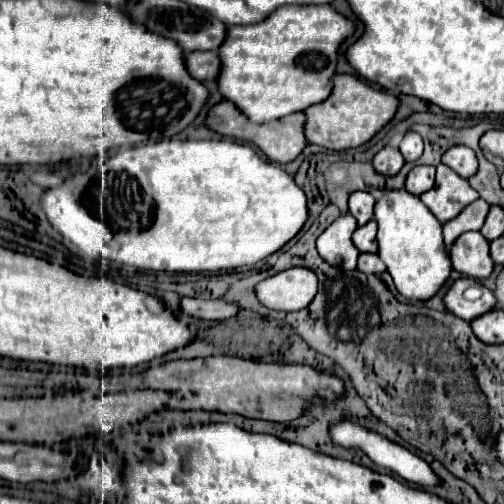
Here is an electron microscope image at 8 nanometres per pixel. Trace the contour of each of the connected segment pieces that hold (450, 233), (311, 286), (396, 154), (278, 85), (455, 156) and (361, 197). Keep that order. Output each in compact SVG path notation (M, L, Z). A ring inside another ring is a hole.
M476 199L472 205L468 205L464 209L464 213L460 213L456 219L448 221L444 225L446 247L450 247L466 231L480 231L484 225L484 219L488 215L488 209L490 209L490 205L484 199Z
M292 267L258 283L256 295L270 309L300 311L312 303L316 289L316 273L306 267Z
M388 145L388 147L384 147L382 151L376 153L372 165L374 165L374 169L378 169L380 175L394 177L394 175L400 173L400 169L404 165L404 157L402 157L402 153L398 149Z
M286 5L280 7L258 25L234 25L228 27L226 41L218 49L222 59L220 71L220 93L232 101L246 117L254 123L268 123L280 119L288 113L308 109L308 105L318 105L328 99L332 91L332 77L336 75L338 49L354 35L354 21L340 15L332 5Z
M454 145L452 149L448 149L442 157L442 163L464 179L470 179L478 171L478 159L474 151L468 149L466 145Z
M356 191L350 195L350 213L356 217L360 227L366 225L366 221L374 217L374 203L376 199L370 193Z

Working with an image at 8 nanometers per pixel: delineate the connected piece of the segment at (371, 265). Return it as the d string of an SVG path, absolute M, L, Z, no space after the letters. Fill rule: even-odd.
M360 253L360 257L358 257L358 271L372 273L372 275L380 275L380 273L386 271L386 265L382 263L382 259L378 255Z

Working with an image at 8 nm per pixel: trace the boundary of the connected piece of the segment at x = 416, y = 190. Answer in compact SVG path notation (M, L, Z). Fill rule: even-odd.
M418 165L410 171L408 179L406 179L406 191L420 197L422 193L426 193L428 189L432 189L434 185L434 167L428 165Z

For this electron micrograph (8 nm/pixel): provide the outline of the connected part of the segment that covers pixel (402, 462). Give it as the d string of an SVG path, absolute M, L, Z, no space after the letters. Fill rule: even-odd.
M338 421L338 423L334 423L330 427L330 435L332 435L334 443L338 443L338 445L342 445L346 449L360 449L360 451L364 451L374 463L378 463L378 465L382 465L382 467L398 473L402 479L406 479L410 483L418 483L422 487L434 487L434 485L438 485L438 477L434 475L434 471L430 469L430 465L424 459L420 459L418 455L410 453L408 449L404 449L404 447L388 441L386 437L382 437L378 433L372 433L372 431L360 427L356 423L352 423L352 421Z

